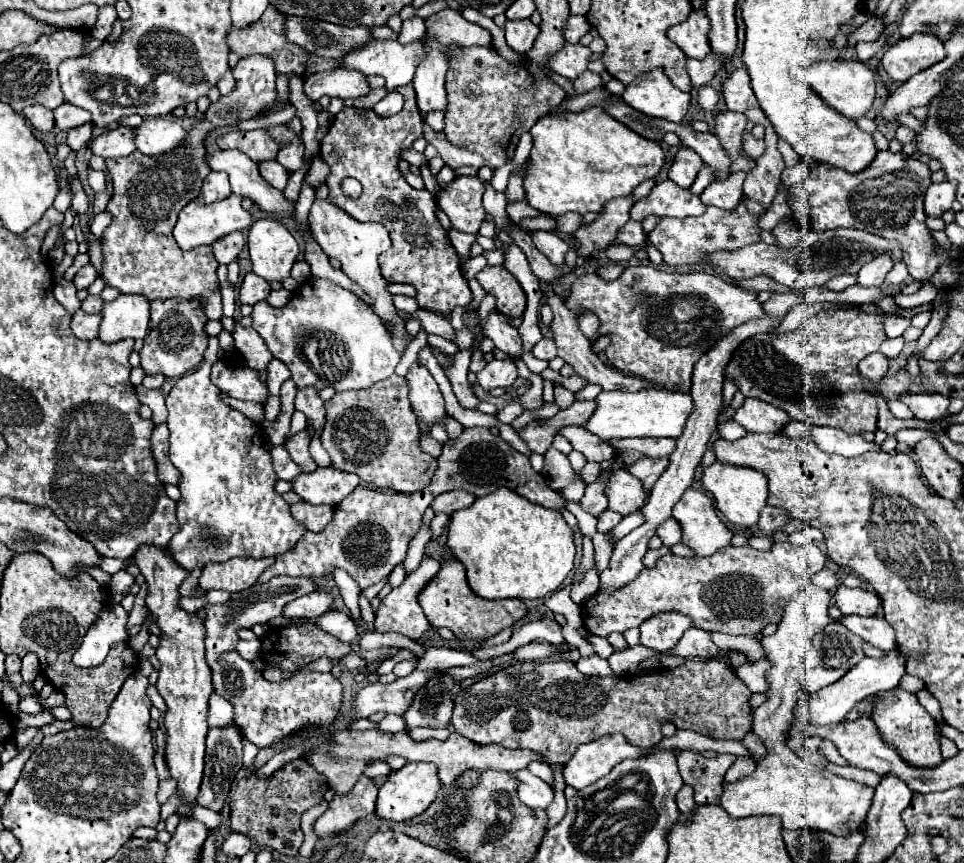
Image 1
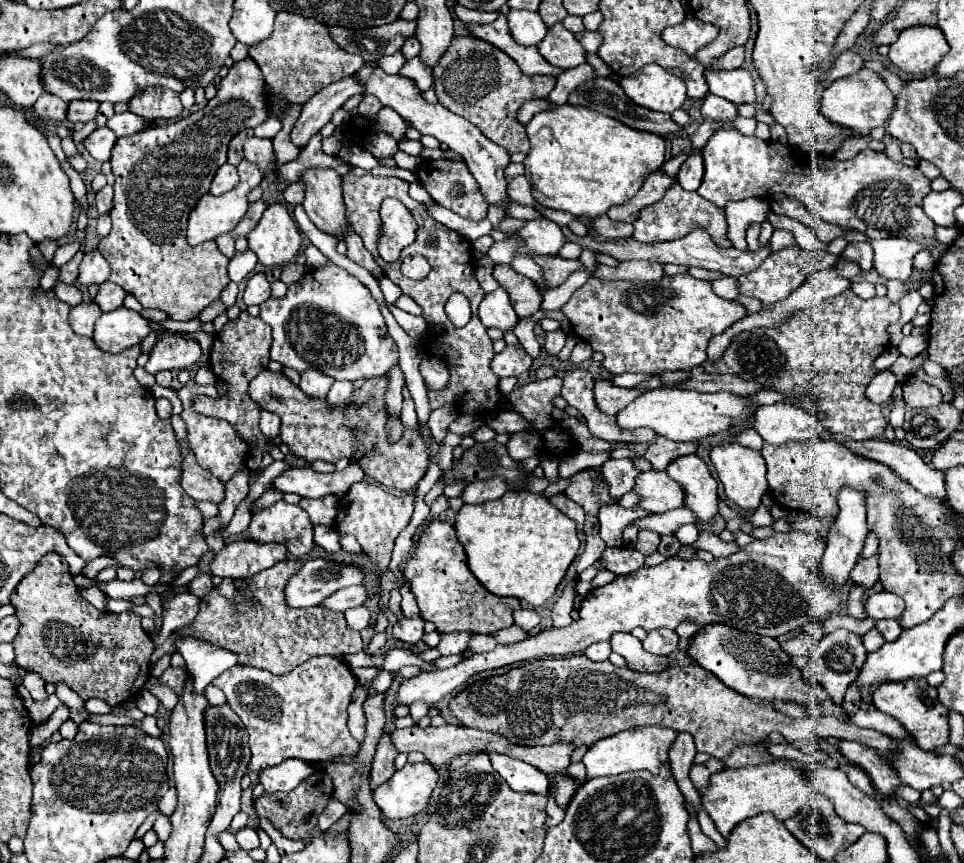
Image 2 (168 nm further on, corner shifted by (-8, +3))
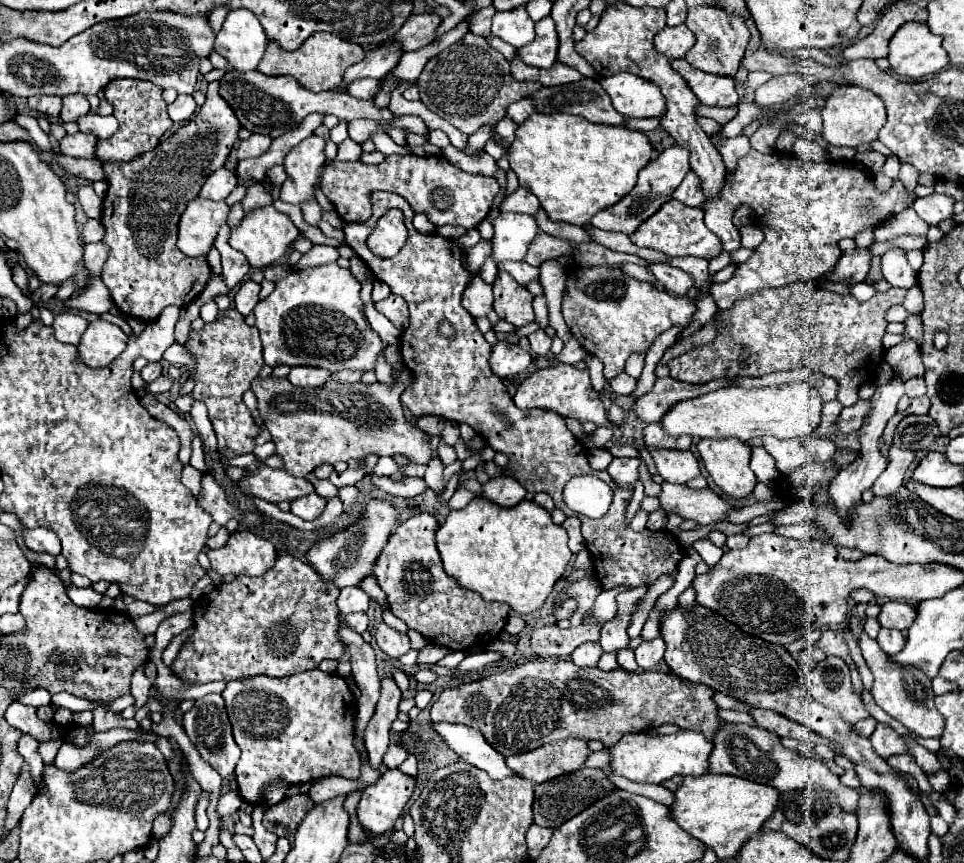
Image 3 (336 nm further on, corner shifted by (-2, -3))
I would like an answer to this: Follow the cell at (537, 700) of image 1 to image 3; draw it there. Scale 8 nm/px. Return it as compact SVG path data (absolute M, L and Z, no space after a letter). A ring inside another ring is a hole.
M536 659L514 669L494 673L486 679L464 683L454 689L444 689L438 701L432 705L430 715L434 723L462 723L472 729L478 729L486 741L500 751L504 757L526 753L538 749L546 743L554 743L568 737L578 737L584 741L596 739L602 741L604 747L612 747L618 739L632 731L652 731L664 723L676 723L682 729L702 733L710 743L716 733L724 727L724 719L718 715L718 705L714 701L714 691L702 683L692 683L676 677L674 673L658 673L658 671L642 671L628 673L624 669L616 671L600 671L598 667L578 667L566 659Z

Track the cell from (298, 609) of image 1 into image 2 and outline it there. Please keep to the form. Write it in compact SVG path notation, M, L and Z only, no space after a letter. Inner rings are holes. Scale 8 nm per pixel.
M354 585L354 587L344 587L344 589L336 591L328 599L324 599L322 605L326 609L330 609L330 611L346 611L346 609L364 605L364 601L368 597L370 595L368 595L368 589L364 585Z

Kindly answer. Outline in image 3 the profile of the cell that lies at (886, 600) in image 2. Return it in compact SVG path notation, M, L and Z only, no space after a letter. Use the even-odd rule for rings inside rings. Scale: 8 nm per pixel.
M886 601L880 607L882 607L882 611L878 615L880 627L892 627L892 629L904 631L916 619L916 611L906 601Z

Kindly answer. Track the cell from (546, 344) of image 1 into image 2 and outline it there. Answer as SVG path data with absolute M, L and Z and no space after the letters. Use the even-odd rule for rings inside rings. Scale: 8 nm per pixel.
M558 329L558 331L550 331L546 333L546 339L544 339L544 349L550 353L550 355L558 355L560 349L564 347L564 341L566 341L566 335Z

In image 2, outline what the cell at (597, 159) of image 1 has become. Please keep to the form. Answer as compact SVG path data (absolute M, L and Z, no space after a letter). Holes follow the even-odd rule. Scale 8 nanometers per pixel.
M566 103L544 113L536 113L536 117L532 117L532 121L526 125L526 135L530 141L530 151L524 159L524 167L526 177L532 183L532 197L544 207L568 211L574 217L582 213L598 217L610 207L626 203L638 193L642 181L664 163L666 145L660 135L636 131L588 107L572 107Z

